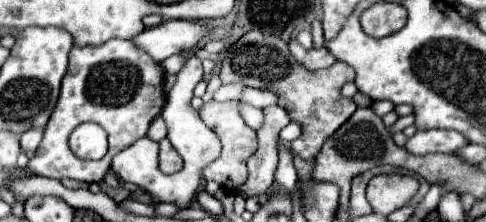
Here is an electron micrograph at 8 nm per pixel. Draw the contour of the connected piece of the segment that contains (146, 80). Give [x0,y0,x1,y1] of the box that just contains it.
[29,40,165,182]

